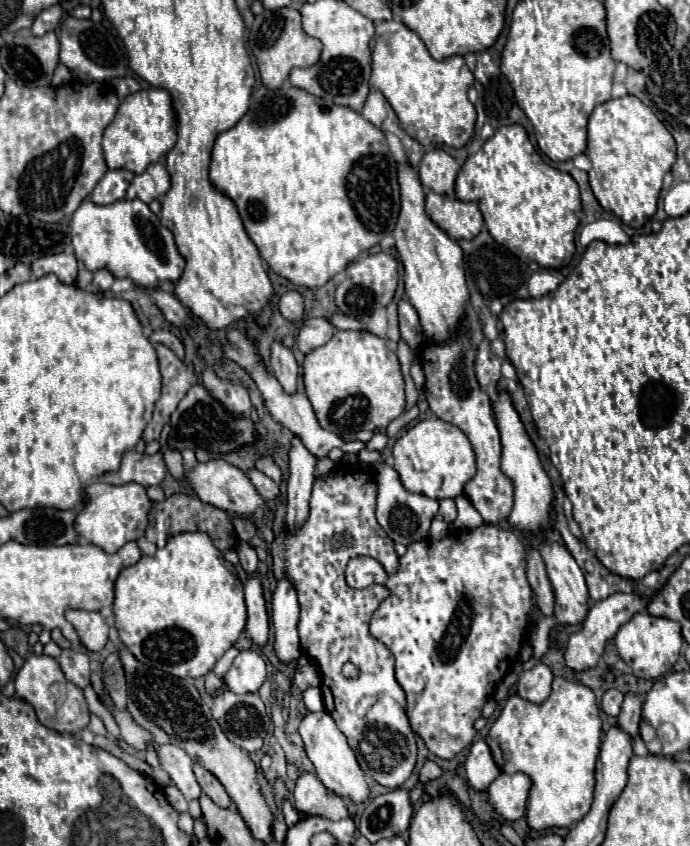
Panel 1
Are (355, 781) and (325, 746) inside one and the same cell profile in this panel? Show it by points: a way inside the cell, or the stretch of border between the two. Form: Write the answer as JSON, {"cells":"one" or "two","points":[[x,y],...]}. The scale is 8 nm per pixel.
{"cells":"one","points":[[339,766]]}

